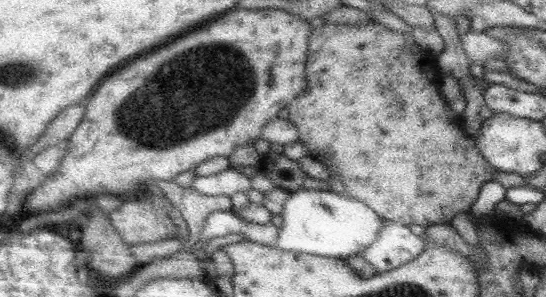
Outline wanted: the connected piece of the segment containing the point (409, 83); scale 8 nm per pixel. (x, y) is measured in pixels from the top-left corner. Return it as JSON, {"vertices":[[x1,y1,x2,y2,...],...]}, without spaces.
{"vertices":[[366,21,361,25,326,22,322,27,314,27,310,33,308,64,306,64,308,88,304,90,302,96,297,96,296,100,289,104,289,118,299,130,299,142,306,147,310,156,328,167,331,174,330,182,328,182,330,191,336,192,340,196,348,195,350,198,365,202,385,221,398,222,408,226,419,224,424,227,431,224,448,223,460,211,469,211,471,204,478,198,480,188,486,182,495,179,498,173,497,168,494,168,481,155,476,140,464,132,462,115,450,109,450,104,443,99,439,86,444,74,437,68,435,62,436,54,420,47,412,35,406,36,403,33,397,33,376,21,374,23]]}

